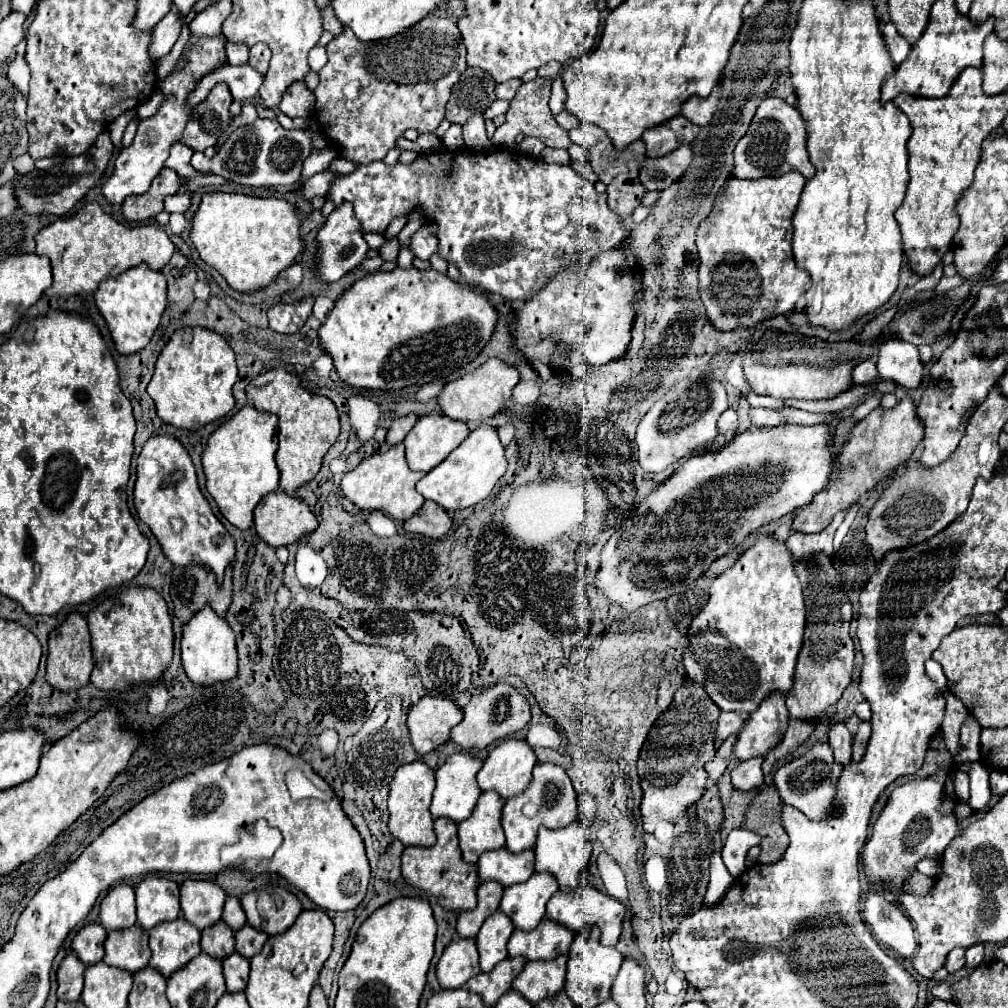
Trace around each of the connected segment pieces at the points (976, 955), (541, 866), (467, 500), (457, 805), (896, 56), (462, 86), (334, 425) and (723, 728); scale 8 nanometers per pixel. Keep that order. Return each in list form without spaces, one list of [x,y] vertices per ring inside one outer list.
[[[974,943],[972,947],[966,949],[966,967],[978,967],[984,959],[984,943]]]
[[[580,821],[570,823],[568,827],[562,829],[546,829],[540,827],[538,831],[538,841],[534,845],[534,853],[536,853],[536,871],[538,873],[550,873],[556,877],[560,891],[576,891],[579,885],[580,873],[586,869],[590,853],[592,853],[592,845],[590,845],[590,833],[588,827],[582,825]]]
[[[482,425],[474,429],[468,439],[464,439],[464,443],[460,443],[460,447],[456,447],[456,451],[452,451],[452,455],[448,455],[440,467],[436,467],[436,471],[428,471],[428,475],[424,475],[416,487],[424,499],[438,503],[444,511],[466,509],[474,507],[490,495],[496,481],[506,473],[506,465],[504,447],[498,439],[496,429]]]
[[[454,753],[452,757],[448,757],[448,761],[436,771],[436,789],[434,789],[434,799],[430,805],[430,813],[434,819],[444,817],[444,819],[452,819],[454,823],[460,823],[470,817],[482,793],[476,783],[476,773],[480,771],[480,767],[482,767],[482,761],[466,753]]]
[[[890,21],[882,27],[882,35],[884,35],[884,41],[888,45],[888,51],[892,55],[894,65],[902,63],[906,59],[906,55],[910,53],[910,45],[906,43],[906,39],[902,39],[902,35],[896,31],[896,27]]]
[[[468,67],[452,87],[446,119],[450,123],[466,123],[472,115],[484,113],[496,101],[494,87],[496,81],[488,73]]]
[[[282,367],[270,369],[266,373],[260,373],[256,379],[252,379],[252,383],[248,383],[246,387],[246,395],[252,399],[256,409],[274,413],[280,421],[278,453],[276,453],[276,463],[280,469],[280,487],[288,495],[294,495],[302,485],[306,485],[316,477],[324,453],[336,441],[340,433],[338,411],[328,397],[306,391],[300,385],[298,377]]]
[[[720,711],[720,717],[718,717],[718,727],[716,727],[716,749],[724,743],[724,739],[728,735],[734,735],[738,733],[740,729],[744,727],[744,719],[738,715],[738,713],[726,713],[726,711]]]

